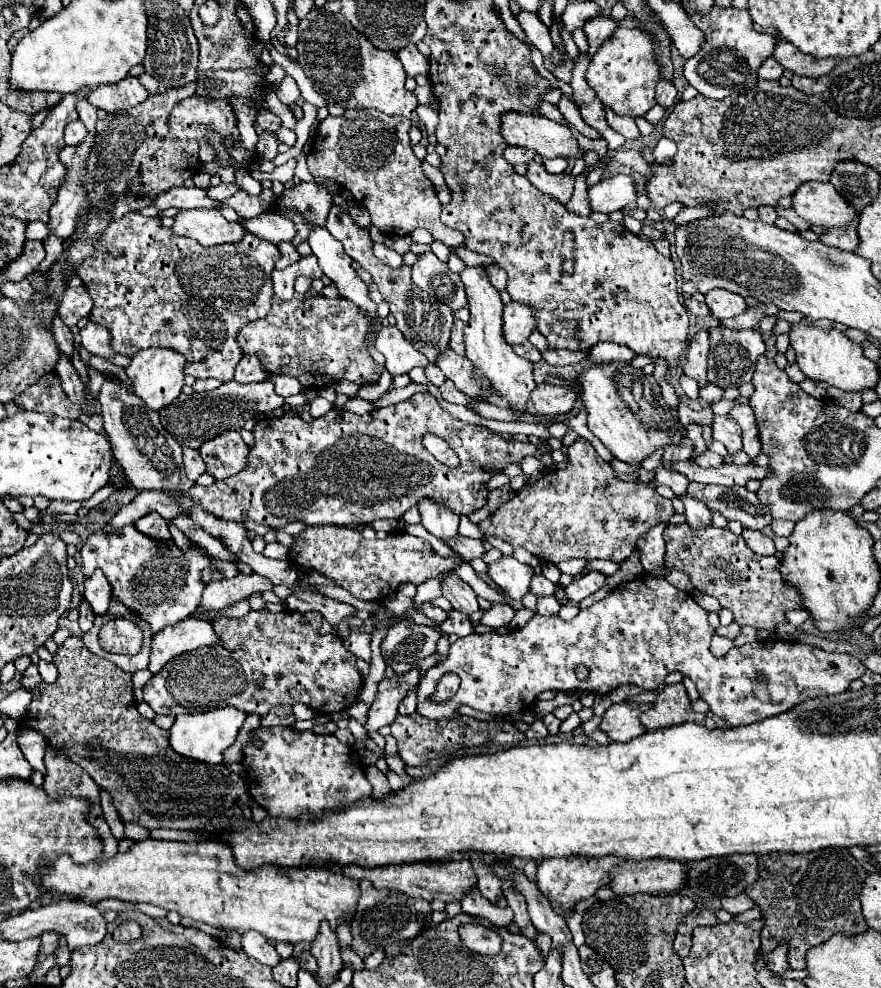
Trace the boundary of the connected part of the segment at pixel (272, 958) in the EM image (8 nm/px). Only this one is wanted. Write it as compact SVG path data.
M245 931L241 937L241 945L249 957L261 961L263 965L273 967L279 961L279 953L275 951L275 947L257 931Z

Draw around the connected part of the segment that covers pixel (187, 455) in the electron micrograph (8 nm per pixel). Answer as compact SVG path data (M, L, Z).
M183 447L183 465L185 465L185 475L191 481L197 481L197 477L201 473L205 473L205 461L201 459L201 455L199 455L197 449Z

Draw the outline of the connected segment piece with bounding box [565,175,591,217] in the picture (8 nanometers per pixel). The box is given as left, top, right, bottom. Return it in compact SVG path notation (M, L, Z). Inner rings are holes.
M577 175L575 177L575 193L573 197L567 201L565 205L571 213L575 215L589 215L591 209L589 209L589 203L587 203L587 175Z

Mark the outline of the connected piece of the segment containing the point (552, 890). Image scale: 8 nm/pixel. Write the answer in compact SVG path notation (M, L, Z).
M605 855L605 859L581 859L581 857L545 859L537 867L537 887L551 901L553 909L557 913L561 913L561 909L573 907L577 901L595 895L595 891L601 885L607 885L609 883L609 871L613 867L617 867L619 861L621 859L617 859L613 855Z

